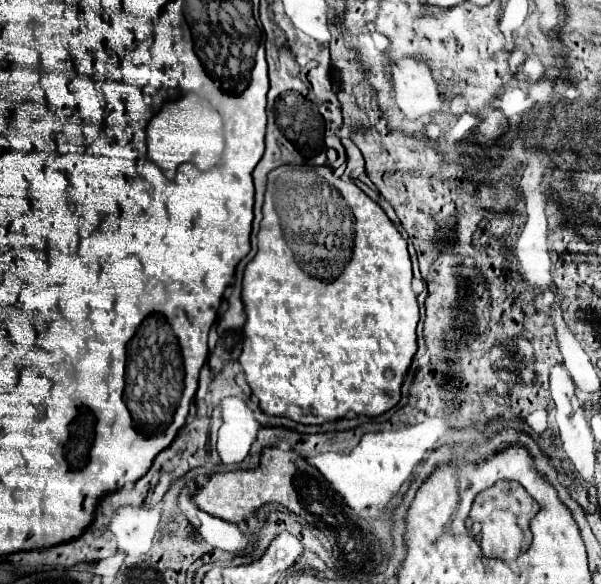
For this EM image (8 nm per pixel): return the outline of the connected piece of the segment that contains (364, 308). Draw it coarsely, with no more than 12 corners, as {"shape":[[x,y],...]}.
{"shape":[[330,167],[270,173],[242,371],[304,425],[382,415],[406,241]]}

